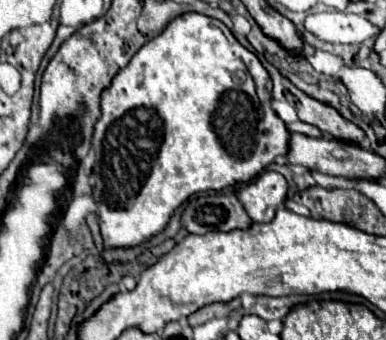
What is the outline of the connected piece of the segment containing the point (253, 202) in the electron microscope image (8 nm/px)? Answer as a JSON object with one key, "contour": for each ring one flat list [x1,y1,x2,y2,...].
{"contour":[[264,170,254,182,238,190,238,198,254,222,270,222,276,214,276,208,284,204,286,192,286,178,278,172]]}

